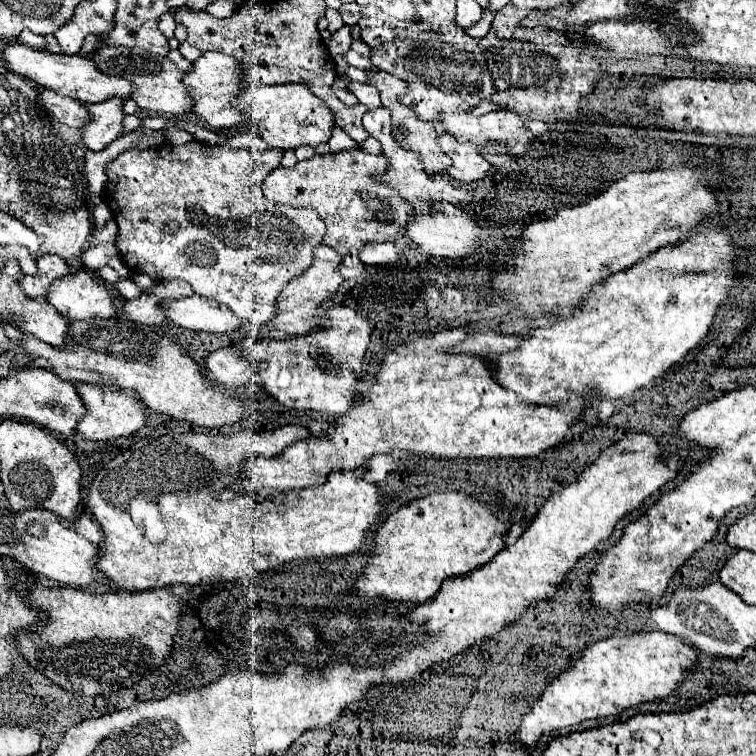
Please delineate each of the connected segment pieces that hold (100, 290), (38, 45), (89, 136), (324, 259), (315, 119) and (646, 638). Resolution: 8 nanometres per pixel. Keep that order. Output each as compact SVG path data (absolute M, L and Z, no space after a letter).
M86 271L72 273L52 283L48 289L48 301L72 321L116 317L110 289L104 285L102 279Z
M22 31L20 33L20 43L28 45L28 47L34 47L34 49L46 49L46 39L42 35L36 35L36 33L30 33L30 31Z
M112 97L110 101L88 105L88 109L94 121L90 121L86 129L82 129L82 141L90 151L102 151L122 133L122 101L118 101L118 97Z
M320 245L314 251L314 263L312 267L302 273L302 277L296 277L294 281L290 281L290 285L286 285L286 289L282 289L280 297L278 297L278 313L276 317L268 323L270 329L282 329L288 335L304 335L308 331L314 329L314 323L318 323L318 313L322 309L322 305L338 291L338 287L342 285L344 277L338 271L342 257L338 255L338 251L330 249L328 245Z
M300 83L244 87L234 99L234 107L246 115L246 121L258 129L270 147L282 151L296 149L298 145L318 147L320 143L328 143L334 129L334 115L328 105Z
M662 631L596 641L586 647L578 659L572 659L570 665L558 673L558 677L546 683L544 693L522 717L516 731L518 743L524 749L532 749L544 733L574 727L586 719L618 715L642 701L668 697L684 681L694 661L694 645Z

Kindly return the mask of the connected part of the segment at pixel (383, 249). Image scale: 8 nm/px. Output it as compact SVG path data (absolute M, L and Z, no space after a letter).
M370 243L360 253L362 263L367 267L392 265L398 259L394 243Z

